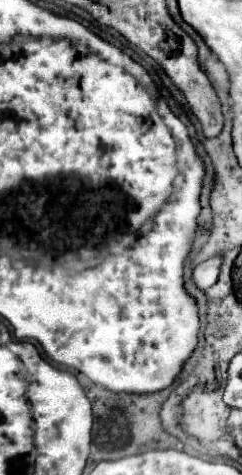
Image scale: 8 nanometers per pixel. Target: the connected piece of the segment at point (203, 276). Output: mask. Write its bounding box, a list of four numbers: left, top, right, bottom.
[193,256,221,290]

